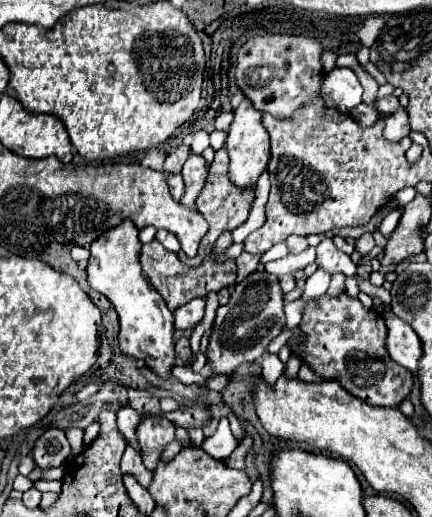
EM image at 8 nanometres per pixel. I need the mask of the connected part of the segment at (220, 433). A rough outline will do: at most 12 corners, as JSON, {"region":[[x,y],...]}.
{"region":[[222,417],[218,431],[202,449],[214,459],[228,459],[238,441]]}

